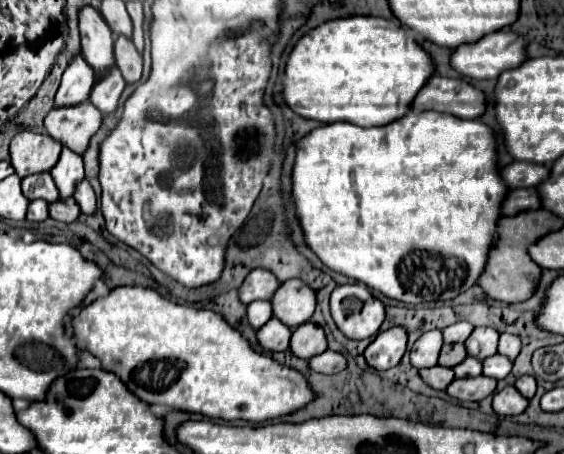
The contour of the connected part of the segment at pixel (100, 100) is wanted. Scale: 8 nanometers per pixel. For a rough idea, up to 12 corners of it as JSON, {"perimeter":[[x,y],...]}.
{"perimeter":[[113,69],[95,83],[89,99],[111,115],[119,107],[125,81]]}

